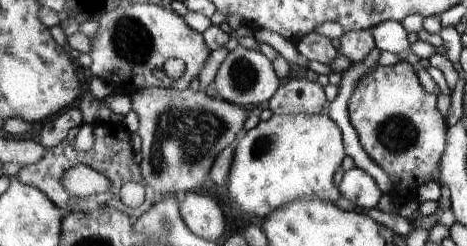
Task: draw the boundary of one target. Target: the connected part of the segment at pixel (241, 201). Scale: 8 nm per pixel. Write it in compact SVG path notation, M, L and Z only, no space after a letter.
M327 112L296 116L273 114L238 141L232 156L226 179L228 202L224 204L230 204L243 227L251 224L246 216L265 218L295 200L334 202L342 198L334 175L341 171L341 162L346 156L343 135Z

